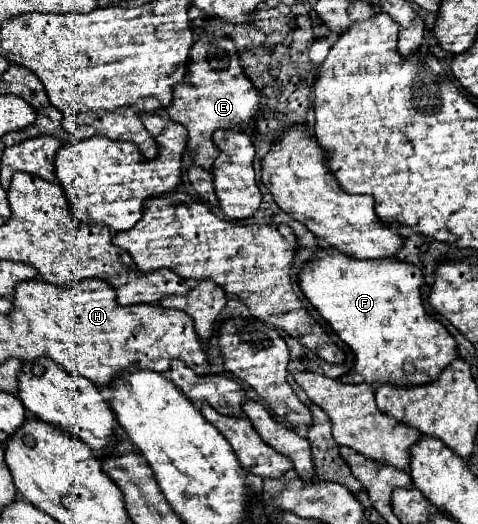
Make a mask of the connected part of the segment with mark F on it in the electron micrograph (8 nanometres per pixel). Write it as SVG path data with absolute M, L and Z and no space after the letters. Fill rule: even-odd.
M322 249L320 253L316 253L314 257L308 259L308 263L298 271L298 283L300 283L300 289L302 293L306 295L306 299L318 309L318 313L332 325L332 329L336 331L336 335L354 351L354 367L344 375L344 381L346 383L368 383L368 385L380 385L380 383L394 383L394 385L422 385L422 383L428 383L432 379L436 379L440 375L440 371L450 365L450 361L454 361L458 357L458 349L456 349L456 341L454 337L446 331L446 327L442 323L438 323L434 317L430 317L424 307L422 307L422 291L420 287L424 285L424 275L418 267L410 265L410 263L404 263L404 261L398 261L394 257L390 259L354 259L354 257L348 257L344 255L342 251L338 249Z

